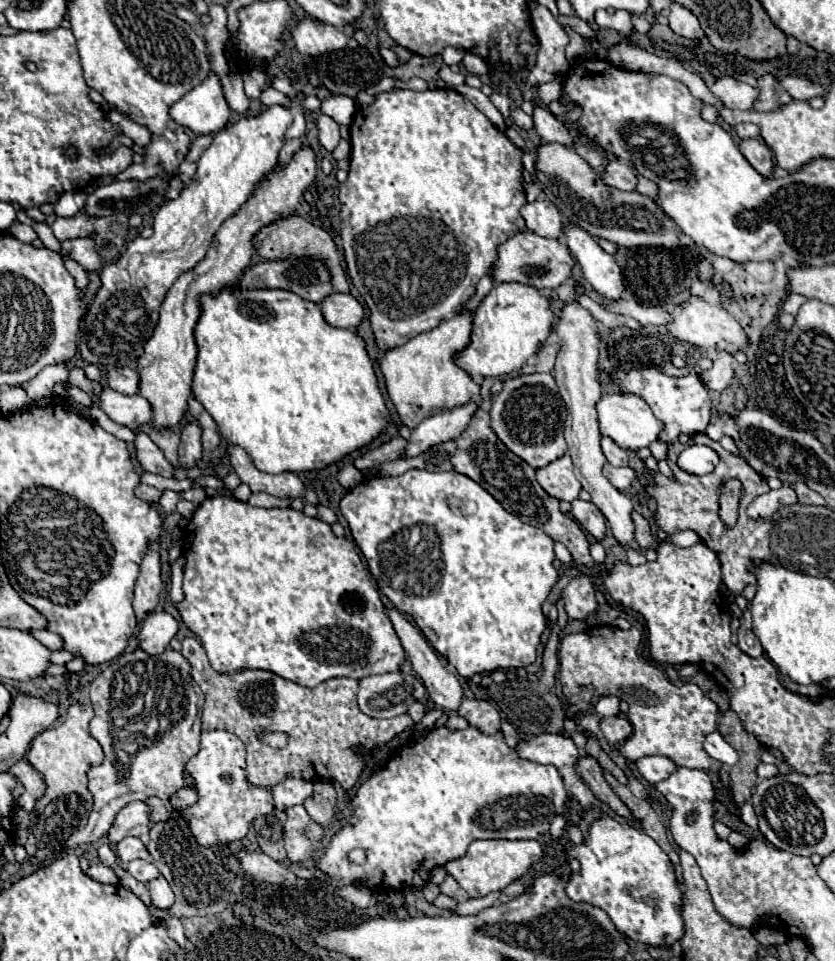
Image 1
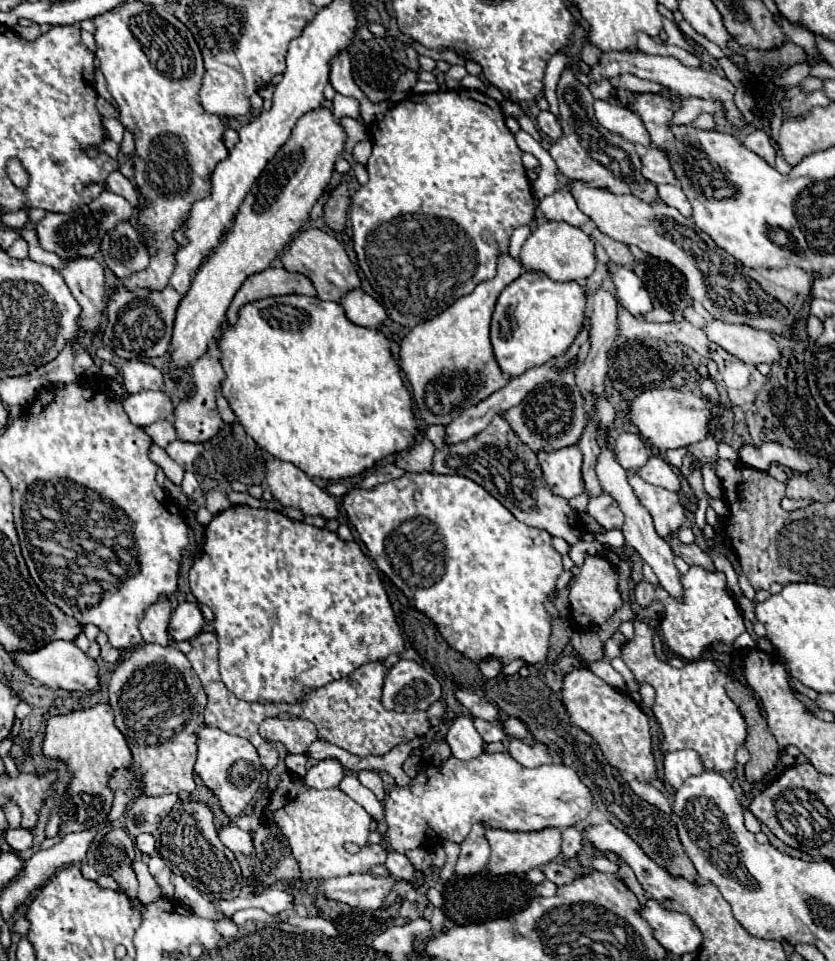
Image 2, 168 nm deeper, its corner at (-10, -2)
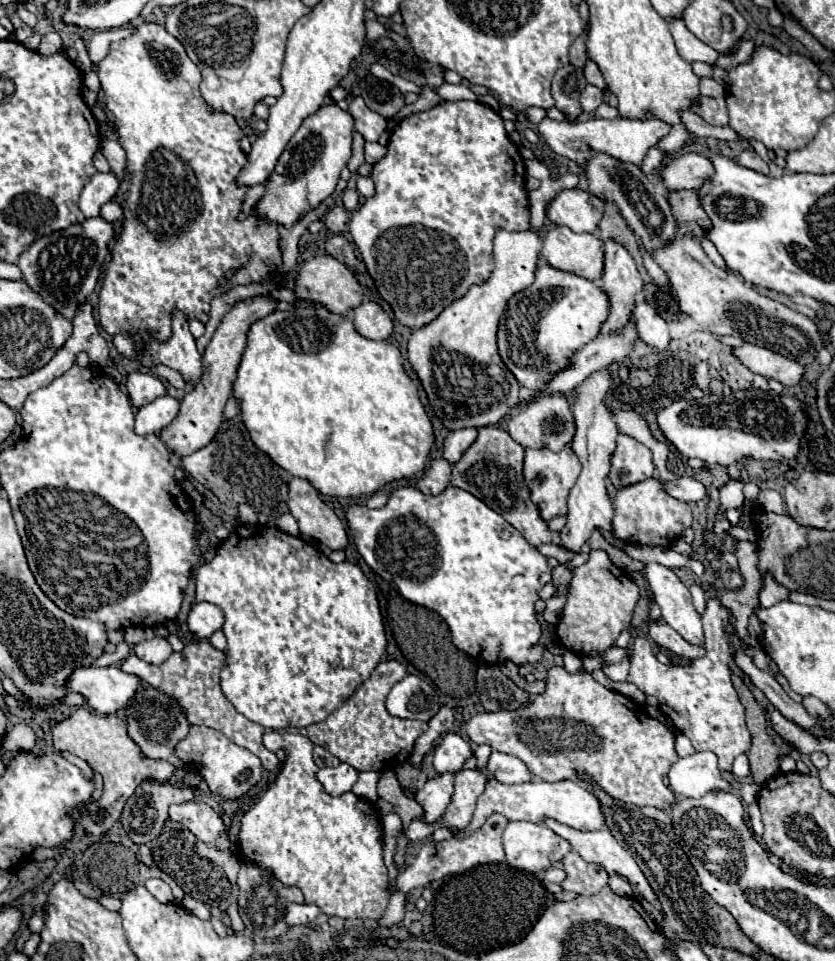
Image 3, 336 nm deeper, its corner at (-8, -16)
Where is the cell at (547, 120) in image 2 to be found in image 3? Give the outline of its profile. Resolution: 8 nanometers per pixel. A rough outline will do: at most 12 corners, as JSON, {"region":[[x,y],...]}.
{"region":[[545,118],[555,154],[585,162],[607,152],[637,166],[671,132],[663,120],[577,124]]}

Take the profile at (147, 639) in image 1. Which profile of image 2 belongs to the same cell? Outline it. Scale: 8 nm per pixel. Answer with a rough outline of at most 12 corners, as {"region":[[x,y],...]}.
{"region":[[195,602],[171,614],[171,638],[191,640],[205,618]]}

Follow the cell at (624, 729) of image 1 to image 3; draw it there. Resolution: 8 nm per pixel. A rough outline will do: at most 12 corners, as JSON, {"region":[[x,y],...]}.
{"region":[[553,666],[525,710],[485,712],[475,744],[545,782],[587,772],[667,810],[673,732]]}

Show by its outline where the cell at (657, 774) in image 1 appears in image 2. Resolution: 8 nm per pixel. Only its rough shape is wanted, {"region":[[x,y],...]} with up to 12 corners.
{"region":[[695,750],[669,752],[663,772],[673,788],[705,770]]}

